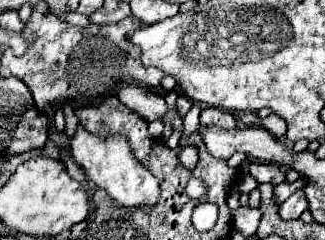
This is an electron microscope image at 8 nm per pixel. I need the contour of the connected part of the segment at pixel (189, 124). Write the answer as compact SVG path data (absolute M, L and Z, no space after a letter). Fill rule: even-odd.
M193 104L193 108L187 112L187 116L183 118L183 134L181 136L181 144L185 143L189 134L193 134L199 128L199 114L201 114L203 106L201 104Z

